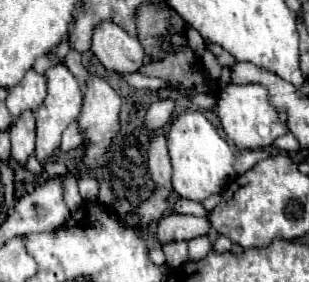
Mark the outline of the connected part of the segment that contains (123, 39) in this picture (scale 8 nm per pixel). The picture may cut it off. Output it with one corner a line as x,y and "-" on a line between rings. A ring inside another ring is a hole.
102,22
92,36
92,52
96,58
118,74
134,74
144,66
148,52
136,36
130,36
114,22

